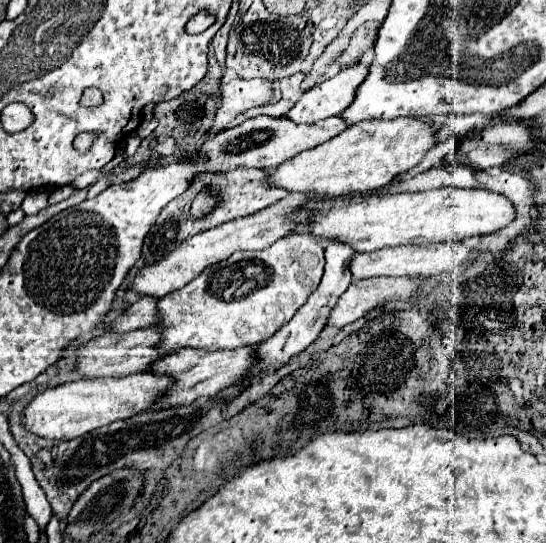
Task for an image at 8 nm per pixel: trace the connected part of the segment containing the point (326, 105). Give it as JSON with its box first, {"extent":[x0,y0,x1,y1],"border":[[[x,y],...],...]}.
{"extent":[287,64,369,124],"border":[[[363,64],[341,68],[333,78],[303,92],[303,96],[287,112],[287,118],[297,124],[315,124],[329,116],[339,116],[341,110],[345,110],[349,102],[353,102],[357,86],[361,86],[367,74],[369,68]]]}

